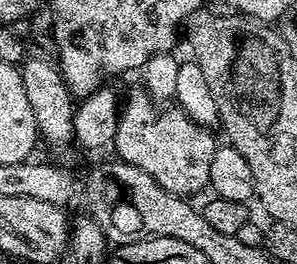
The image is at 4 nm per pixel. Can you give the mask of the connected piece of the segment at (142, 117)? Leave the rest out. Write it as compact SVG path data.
M137 87L131 91L120 105L120 116L112 146L117 160L127 161L140 171L148 171L164 191L174 193L177 197L193 198L193 193L204 190L210 184L209 171L212 157L218 150L219 142L209 128L197 125L191 117L177 107L160 108L145 88Z

